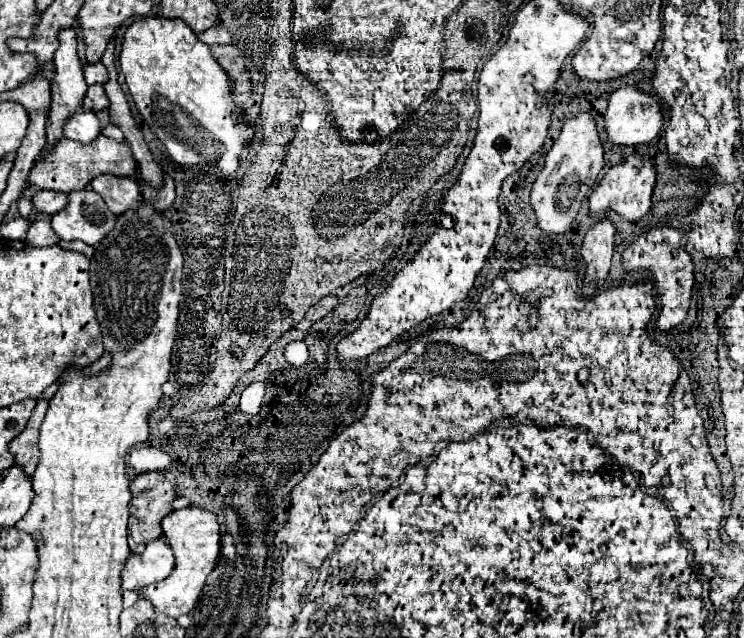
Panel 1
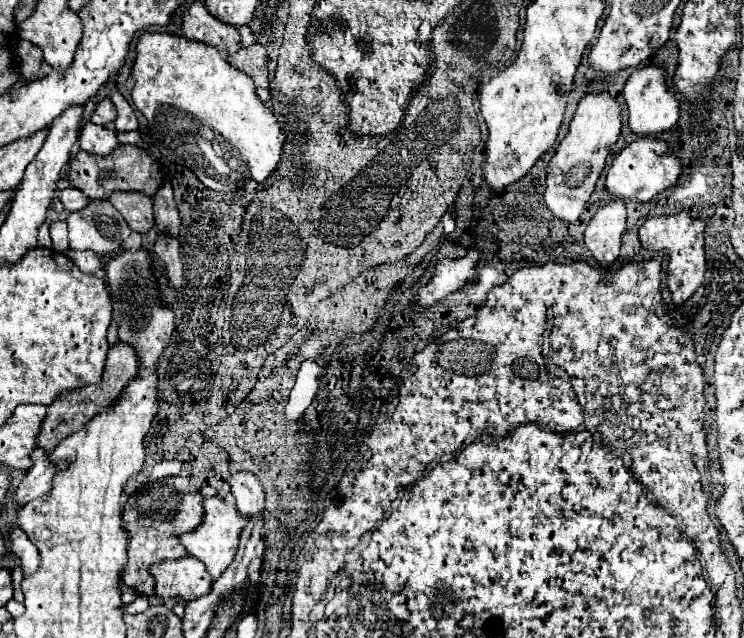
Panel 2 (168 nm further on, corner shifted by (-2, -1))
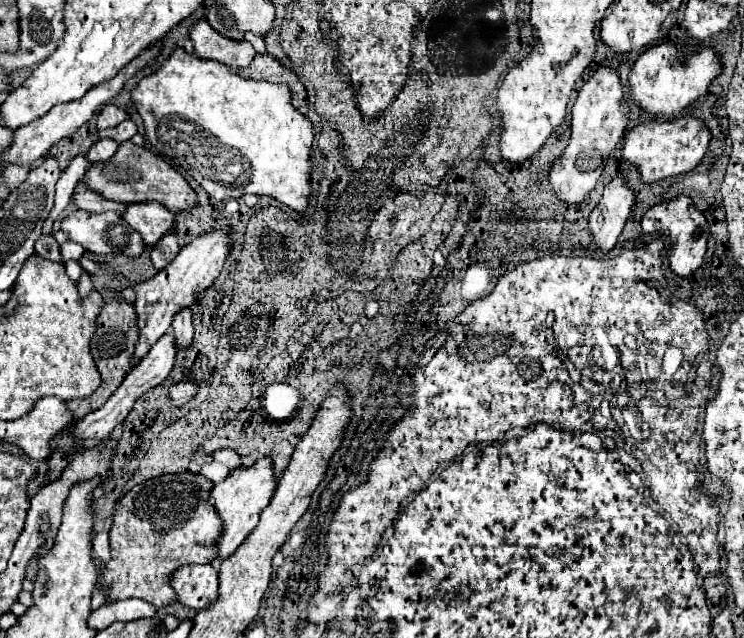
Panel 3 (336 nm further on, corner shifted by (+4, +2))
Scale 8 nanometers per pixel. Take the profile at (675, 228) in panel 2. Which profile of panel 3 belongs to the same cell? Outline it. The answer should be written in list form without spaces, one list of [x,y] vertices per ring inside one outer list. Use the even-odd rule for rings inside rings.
[[[685,195],[655,205],[651,207],[643,219],[641,219],[641,227],[645,233],[665,233],[669,237],[669,247],[667,247],[667,257],[669,257],[669,267],[675,275],[679,277],[689,277],[693,275],[701,265],[703,265],[703,257],[705,257],[705,245],[707,245],[707,237],[709,237],[709,227],[707,221],[703,217],[701,211],[695,209],[693,201]]]

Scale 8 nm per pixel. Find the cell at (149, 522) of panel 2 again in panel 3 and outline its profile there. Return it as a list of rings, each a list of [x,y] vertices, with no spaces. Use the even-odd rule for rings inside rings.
[[[177,473],[147,479],[135,485],[117,505],[113,513],[113,529],[109,533],[111,561],[103,567],[101,587],[109,587],[109,601],[141,597],[155,607],[175,601],[169,585],[173,569],[189,563],[213,561],[213,539],[221,533],[209,491],[213,483],[203,475]]]

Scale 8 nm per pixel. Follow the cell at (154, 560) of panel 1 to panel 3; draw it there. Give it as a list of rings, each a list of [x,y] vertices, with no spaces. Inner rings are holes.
[[[211,563],[183,565],[171,575],[169,583],[177,593],[177,601],[187,607],[203,609],[217,597],[217,569]]]

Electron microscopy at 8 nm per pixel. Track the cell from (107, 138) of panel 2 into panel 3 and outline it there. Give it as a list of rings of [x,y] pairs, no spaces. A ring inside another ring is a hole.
[[[105,137],[105,139],[97,139],[89,149],[87,149],[87,159],[93,161],[107,161],[109,157],[113,157],[113,153],[117,151],[117,141]]]

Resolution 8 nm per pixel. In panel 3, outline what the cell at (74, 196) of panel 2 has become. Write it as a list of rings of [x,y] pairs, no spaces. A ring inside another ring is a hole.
[[[79,189],[73,193],[73,203],[77,209],[85,209],[85,211],[93,211],[93,213],[103,213],[103,211],[117,211],[119,215],[123,213],[125,205],[117,203],[117,201],[109,201],[103,197],[97,197],[97,193],[93,193],[91,189]]]

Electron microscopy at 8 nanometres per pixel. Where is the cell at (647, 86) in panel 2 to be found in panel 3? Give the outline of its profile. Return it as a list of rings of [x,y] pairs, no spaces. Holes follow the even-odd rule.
[[[661,43],[661,45],[649,47],[633,63],[629,71],[631,99],[635,105],[641,107],[641,111],[649,115],[675,119],[697,97],[705,95],[709,83],[719,75],[719,71],[721,71],[721,59],[709,47],[699,49],[697,53],[687,53],[685,49],[679,49],[677,45]]]

